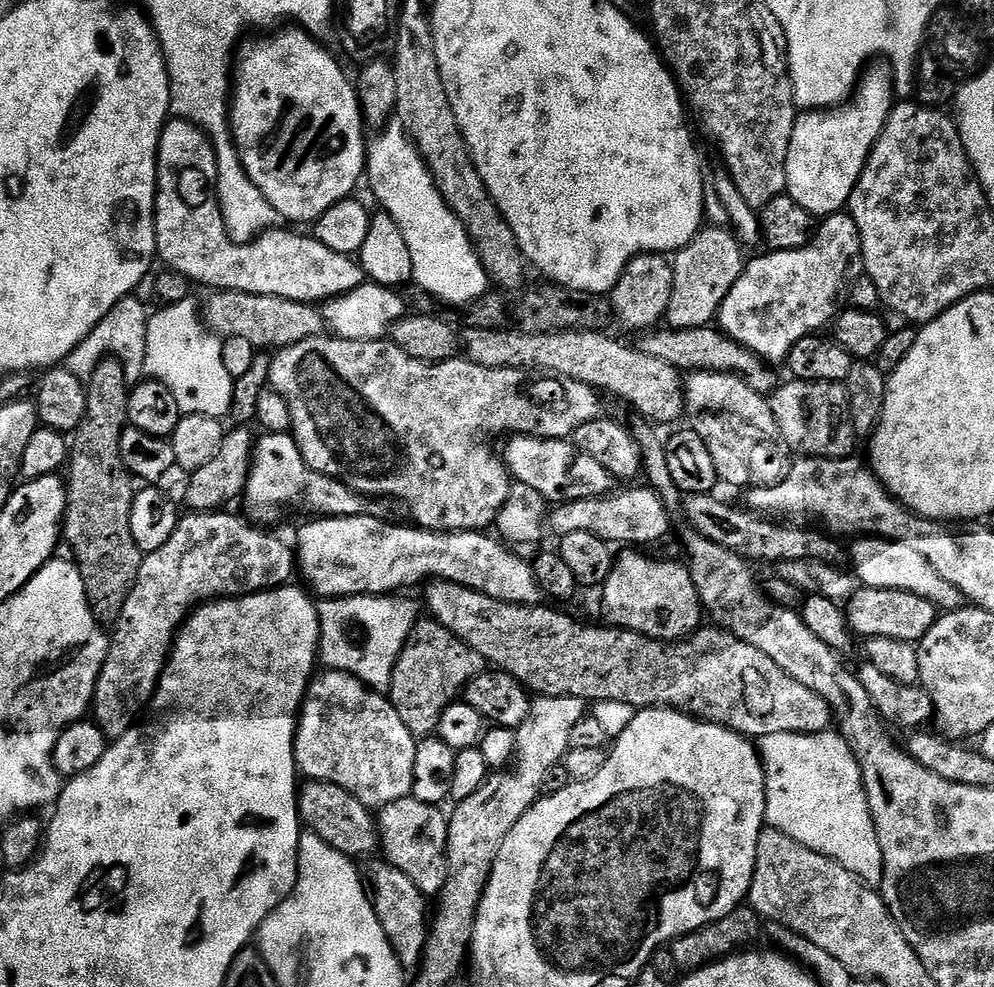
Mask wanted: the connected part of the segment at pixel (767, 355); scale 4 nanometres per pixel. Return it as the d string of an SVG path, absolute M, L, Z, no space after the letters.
M847 211L834 213L819 221L816 234L804 248L786 250L785 252L769 251L768 256L756 256L747 261L734 286L730 286L730 294L726 294L726 302L722 302L718 317L718 327L734 342L738 342L746 350L758 354L766 363L780 366L785 363L794 350L794 342L802 342L802 338L819 333L835 321L841 311L846 293L852 286L854 277L861 271L862 242L858 234L858 226Z

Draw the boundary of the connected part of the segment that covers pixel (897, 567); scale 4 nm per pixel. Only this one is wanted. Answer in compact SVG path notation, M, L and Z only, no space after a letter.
M860 538L853 544L856 545L852 552L850 548L850 568L863 587L874 590L906 590L910 594L926 598L928 602L934 602L936 608L944 612L954 612L957 608L965 607L966 597L958 590L958 586L946 582L946 578L942 578L942 574L938 574L938 570L934 570L934 566L930 566L930 562L926 562L926 558L918 554L918 550L906 546L906 542Z

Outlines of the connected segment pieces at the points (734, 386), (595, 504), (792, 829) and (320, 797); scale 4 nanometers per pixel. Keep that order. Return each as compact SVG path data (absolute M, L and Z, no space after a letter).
M693 372L683 381L686 420L698 433L714 458L717 477L734 487L744 484L744 456L748 456L748 476L757 488L770 488L788 477L794 453L772 416L772 405L746 382L721 372Z
M624 486L619 490L613 490L606 496L598 498L578 498L577 500L567 500L565 504L555 505L550 512L550 528L556 531L557 537L566 534L575 534L578 530L582 530L586 534L598 534L598 538L602 538L606 543L613 546L644 546L640 544L656 544L668 532L668 512L669 505L660 499L660 495L650 486L644 488L632 488L636 486Z
M839 731L761 736L758 751L764 761L764 819L767 827L838 862L865 884L879 886L884 877L882 846L878 846L878 834L870 814L862 770Z
M320 780L301 783L296 797L296 808L300 812L303 827L307 831L317 832L322 842L334 846L334 850L338 850L342 855L349 858L368 858L377 851L380 834L373 809L354 798L354 794L342 790L342 786L334 786L330 782Z

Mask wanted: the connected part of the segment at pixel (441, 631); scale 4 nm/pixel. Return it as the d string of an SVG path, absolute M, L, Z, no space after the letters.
M420 618L412 625L412 632L404 644L404 649L400 652L386 695L391 700L394 710L398 710L398 718L406 722L406 730L410 730L410 734L414 737L423 738L435 733L442 710L446 710L446 706L463 693L464 687L474 678L481 676L484 671L486 671L486 662L482 654L478 654L478 650L466 646L466 642L459 640L437 620Z

